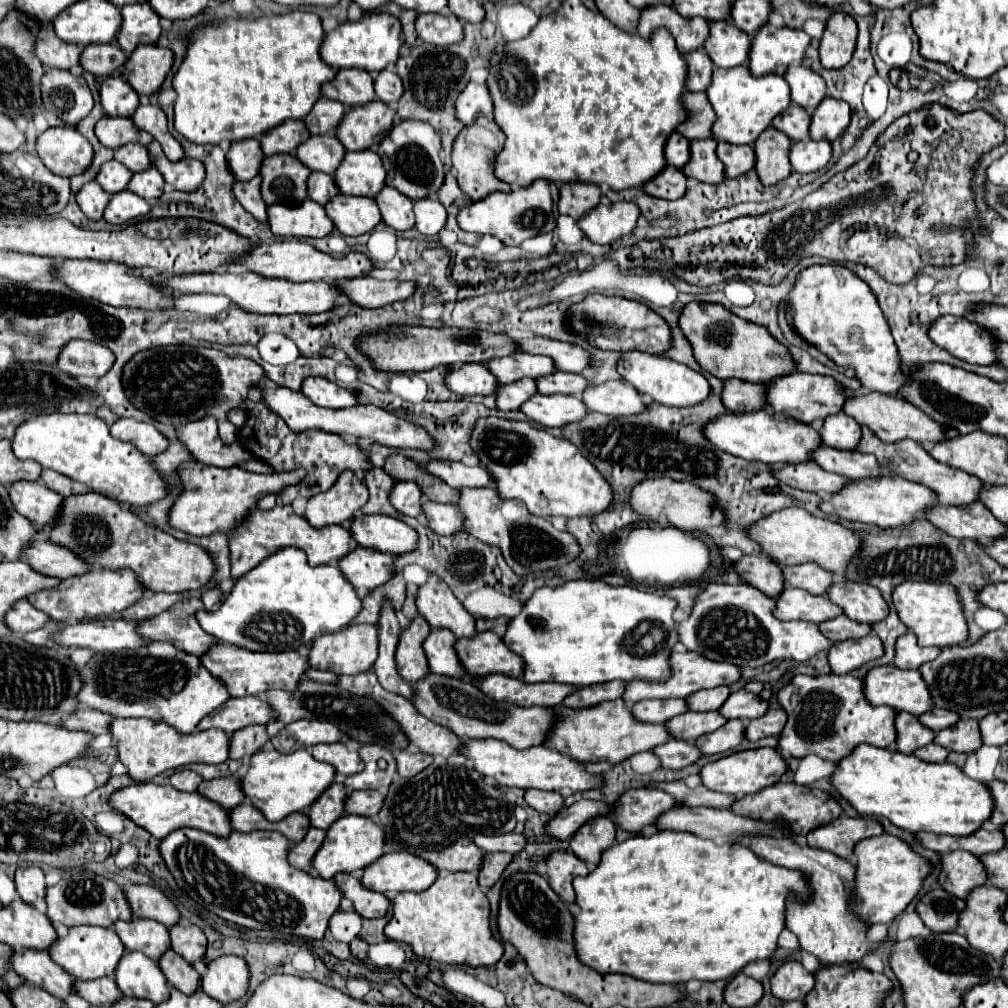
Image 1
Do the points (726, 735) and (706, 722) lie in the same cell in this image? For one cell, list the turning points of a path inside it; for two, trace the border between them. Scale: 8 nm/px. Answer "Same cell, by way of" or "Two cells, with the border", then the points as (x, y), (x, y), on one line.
Two cells, with the border (695, 743), (702, 735), (717, 731), (729, 720)

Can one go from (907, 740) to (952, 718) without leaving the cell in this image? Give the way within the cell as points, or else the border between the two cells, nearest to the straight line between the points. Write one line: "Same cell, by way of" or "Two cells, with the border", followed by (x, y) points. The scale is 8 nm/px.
Two cells, with the border (919, 717), (919, 720), (923, 722), (925, 726), (928, 726), (928, 729), (932, 729), (932, 731), (936, 732)

